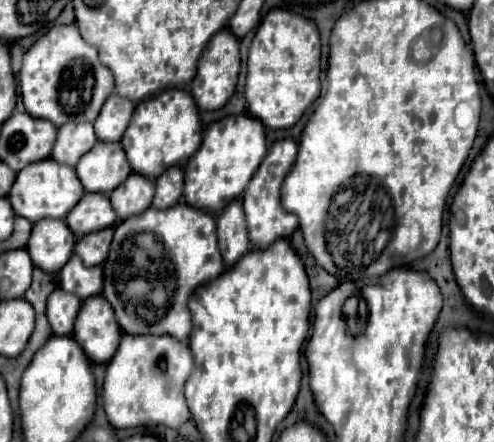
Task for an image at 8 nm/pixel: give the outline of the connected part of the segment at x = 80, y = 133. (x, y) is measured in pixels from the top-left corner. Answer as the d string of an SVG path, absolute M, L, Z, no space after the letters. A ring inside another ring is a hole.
M82 122L82 124L64 124L58 128L58 138L52 148L52 158L60 164L76 166L82 154L86 154L94 144L98 142L94 124Z

